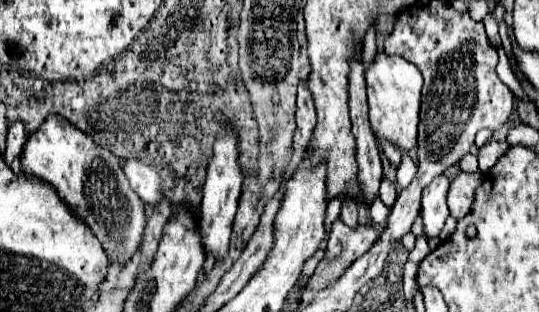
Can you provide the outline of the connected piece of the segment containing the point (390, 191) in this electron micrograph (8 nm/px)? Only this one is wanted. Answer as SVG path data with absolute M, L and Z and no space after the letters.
M383 179L379 193L381 193L381 201L383 201L387 207L391 207L391 205L395 203L395 199L397 199L397 185L395 185L395 181Z

